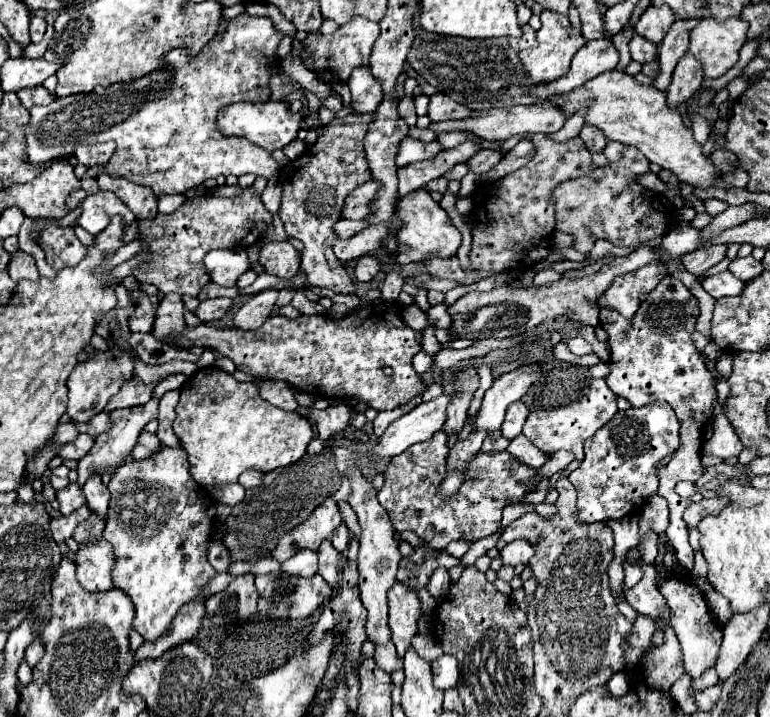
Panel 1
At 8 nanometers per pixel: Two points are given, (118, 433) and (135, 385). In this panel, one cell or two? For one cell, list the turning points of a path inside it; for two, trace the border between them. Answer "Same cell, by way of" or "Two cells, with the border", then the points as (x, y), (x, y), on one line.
Two cells, with the border (109, 413), (114, 412), (115, 410), (132, 408), (133, 406), (142, 406), (143, 404), (146, 404), (153, 396)

